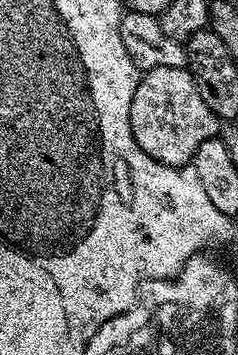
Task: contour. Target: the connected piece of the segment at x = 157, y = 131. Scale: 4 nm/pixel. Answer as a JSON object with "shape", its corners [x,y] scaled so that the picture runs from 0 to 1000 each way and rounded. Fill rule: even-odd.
{"shape":[[[664,186],[592,211],[546,287],[546,366],[555,397],[580,400],[634,451],[735,473],[803,465],[832,411],[895,392],[929,358],[924,330],[849,287],[849,265],[832,265],[832,242],[786,189]]]}

